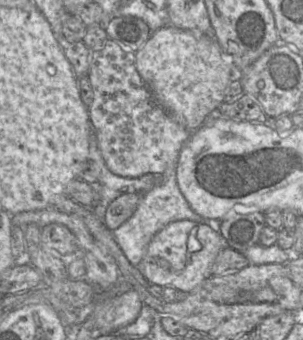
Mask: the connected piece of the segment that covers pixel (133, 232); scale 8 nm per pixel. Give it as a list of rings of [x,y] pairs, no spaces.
[[[174,165],[169,166],[162,175],[162,182],[141,196],[134,214],[112,231],[114,240],[133,266],[140,266],[153,236],[174,221],[191,220],[207,224],[215,230],[221,223],[221,220],[205,219],[192,210],[178,187]]]

